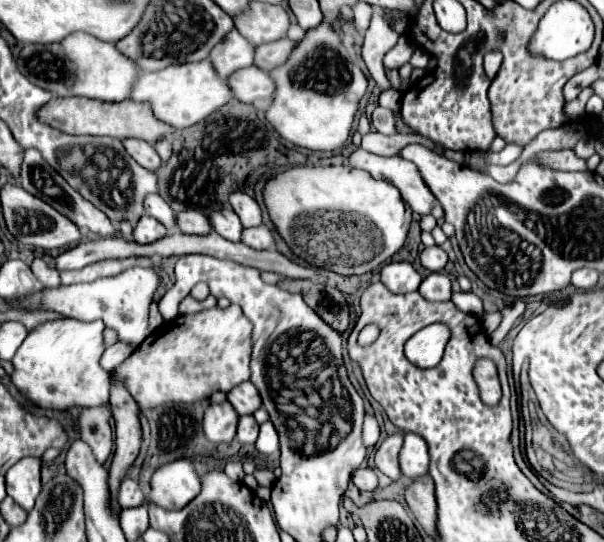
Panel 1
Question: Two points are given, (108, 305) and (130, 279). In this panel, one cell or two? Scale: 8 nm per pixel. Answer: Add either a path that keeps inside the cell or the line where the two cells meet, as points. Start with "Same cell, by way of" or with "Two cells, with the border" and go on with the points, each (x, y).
Same cell, by way of (118, 292)

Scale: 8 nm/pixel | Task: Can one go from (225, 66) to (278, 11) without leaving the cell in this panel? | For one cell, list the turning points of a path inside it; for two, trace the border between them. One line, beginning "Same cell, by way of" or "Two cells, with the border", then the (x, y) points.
Two cells, with the border (235, 28), (238, 31), (240, 31), (240, 33), (246, 39), (248, 39), (250, 43), (253, 43), (256, 46)

